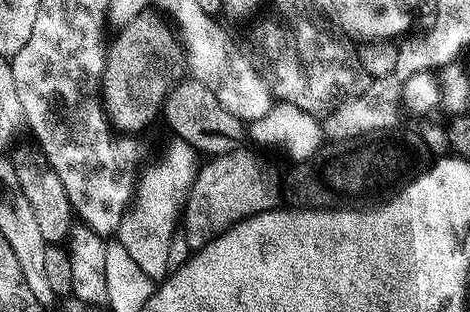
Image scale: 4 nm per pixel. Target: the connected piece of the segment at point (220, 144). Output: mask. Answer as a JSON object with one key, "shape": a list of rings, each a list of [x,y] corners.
{"shape":[[[190,81],[175,82],[166,97],[165,114],[167,112],[167,122],[175,132],[174,137],[187,142],[200,155],[207,154],[203,156],[232,154],[235,150],[244,149],[249,138],[248,127],[240,118],[233,116],[233,112],[221,108],[221,100],[209,92],[204,82]]]}

